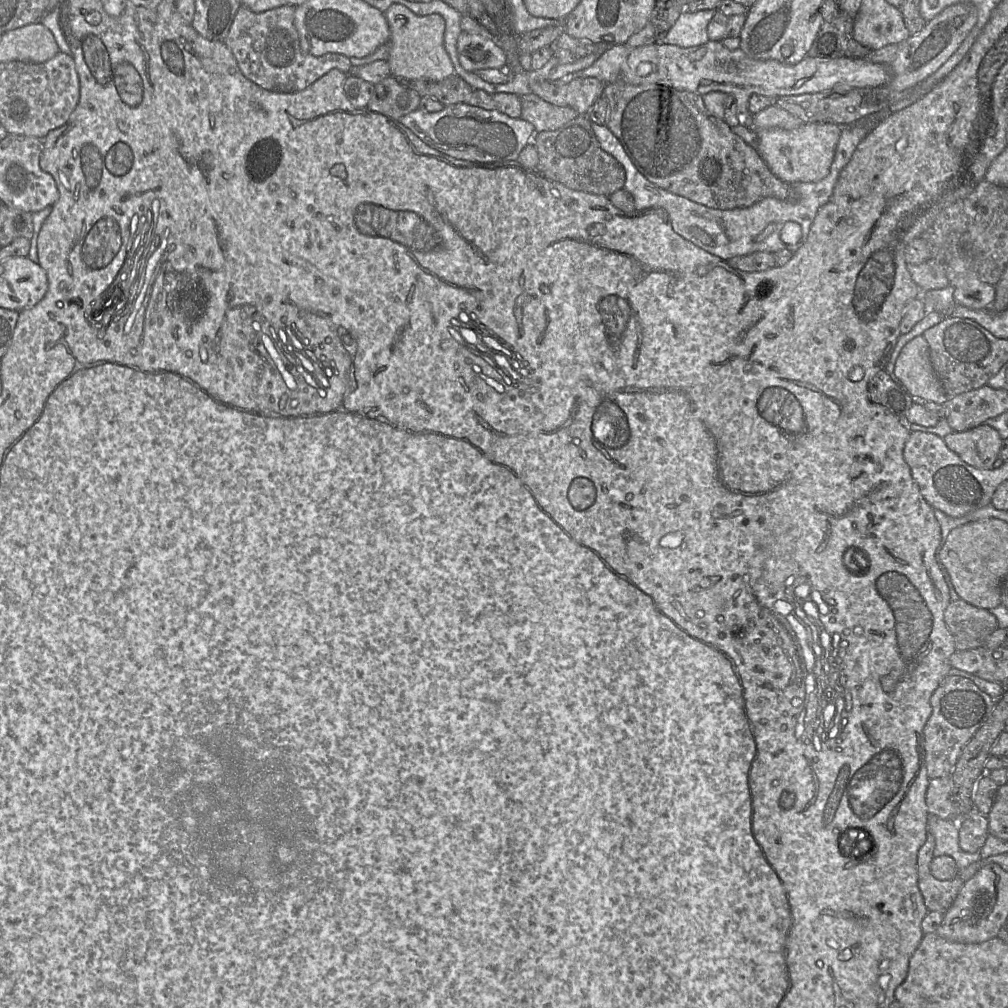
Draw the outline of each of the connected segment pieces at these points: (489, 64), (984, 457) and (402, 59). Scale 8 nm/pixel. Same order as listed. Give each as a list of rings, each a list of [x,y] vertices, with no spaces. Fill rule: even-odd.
[[[463,31],[457,39],[458,60],[463,69],[506,69],[507,57],[501,46],[491,38]]]
[[[985,423],[942,439],[961,460],[978,469],[994,468],[1002,444],[998,431]]]
[[[401,4],[385,11],[390,29],[389,57],[391,76],[396,79],[440,81],[455,74],[444,46],[445,21],[439,14],[418,16]]]

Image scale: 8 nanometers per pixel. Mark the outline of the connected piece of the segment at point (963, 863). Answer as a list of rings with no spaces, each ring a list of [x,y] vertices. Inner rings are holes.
[[[931,813],[928,814],[928,833],[935,838],[934,856],[950,856],[959,871],[964,870],[970,864],[982,859],[979,851],[968,853],[959,846],[958,820],[943,819]]]

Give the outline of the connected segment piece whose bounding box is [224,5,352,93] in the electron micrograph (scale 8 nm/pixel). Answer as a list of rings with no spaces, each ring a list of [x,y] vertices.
[[[241,5],[224,41],[234,55],[242,74],[268,91],[298,92],[306,89],[333,69],[345,74],[352,71],[351,61],[344,55],[327,53],[322,56],[313,56],[301,50],[298,32],[294,25],[296,7],[285,5],[255,13]]]

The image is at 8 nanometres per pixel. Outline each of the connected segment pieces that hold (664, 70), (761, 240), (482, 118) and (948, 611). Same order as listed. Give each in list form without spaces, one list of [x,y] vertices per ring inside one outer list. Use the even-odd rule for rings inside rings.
[[[709,40],[704,45],[695,47],[683,47],[660,41],[638,47],[629,47],[625,44],[614,45],[606,50],[591,66],[571,76],[571,78],[575,77],[594,77],[605,84],[625,82],[631,85],[669,85],[701,95],[709,92],[723,92],[734,98],[740,124],[752,127],[753,114],[748,110],[748,101],[754,94],[781,97],[817,93],[835,88],[873,88],[888,84],[891,79],[891,72],[889,65],[873,63],[867,58],[811,58],[806,56],[795,64],[786,64],[776,60],[752,59],[741,49],[729,50],[721,41]]]
[[[592,122],[592,129],[601,148],[612,155],[625,170],[626,179],[623,188],[633,196],[635,209],[664,208],[668,212],[672,228],[677,234],[725,261],[735,256],[754,252],[775,254],[780,250],[787,249],[795,253],[804,244],[818,210],[831,197],[841,171],[850,161],[859,143],[869,132],[869,128],[861,124],[842,127],[828,175],[817,182],[788,183],[796,192],[797,201],[787,202],[767,197],[746,208],[720,210],[673,194],[650,182],[635,168],[620,141],[610,129],[604,124],[598,125]]]
[[[468,103],[444,106],[438,112],[417,109],[398,121],[431,148],[452,158],[479,162],[516,161],[536,132],[534,126],[521,117],[512,118],[498,109],[486,110]]]
[[[962,600],[951,601],[944,611],[944,621],[952,634],[956,651],[983,647],[986,639],[998,628],[997,619],[989,610]]]

